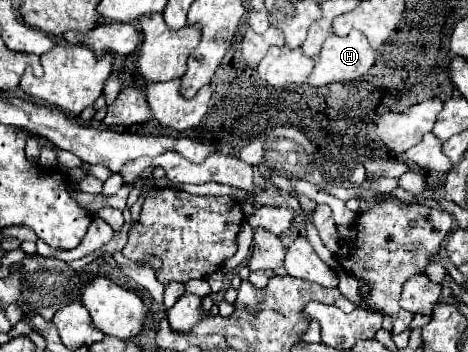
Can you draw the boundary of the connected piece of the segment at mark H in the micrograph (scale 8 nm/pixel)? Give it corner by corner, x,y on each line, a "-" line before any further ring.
351,32
347,36
331,34
321,48
321,58
317,56
309,84
325,86
331,82
349,82
361,78
367,74
373,62
375,50
361,32

